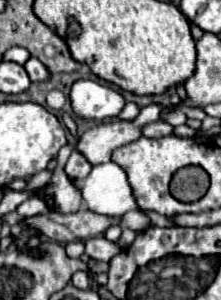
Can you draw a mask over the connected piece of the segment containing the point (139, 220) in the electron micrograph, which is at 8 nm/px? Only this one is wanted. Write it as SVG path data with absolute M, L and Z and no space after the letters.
M133 210L133 212L123 214L123 222L121 224L127 226L127 228L133 228L135 232L143 232L151 224L151 218L141 210Z

